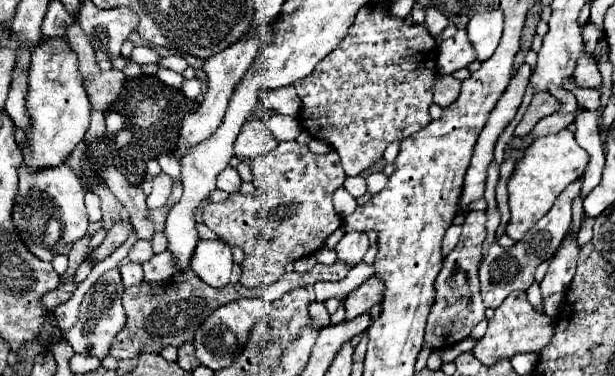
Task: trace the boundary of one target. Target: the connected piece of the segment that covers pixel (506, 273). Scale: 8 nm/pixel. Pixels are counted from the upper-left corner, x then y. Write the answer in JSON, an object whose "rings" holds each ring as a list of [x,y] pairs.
{"rings":[[[576,180],[572,182],[562,194],[560,198],[556,198],[552,210],[540,218],[540,222],[536,222],[536,226],[532,230],[526,232],[524,240],[518,242],[514,248],[508,248],[502,256],[494,256],[494,244],[488,248],[482,264],[480,264],[480,286],[482,286],[482,300],[484,300],[484,306],[486,308],[496,308],[504,302],[504,298],[514,292],[514,290],[528,290],[534,282],[534,272],[536,268],[554,256],[554,252],[558,250],[570,222],[572,222],[572,200],[574,196],[580,192],[580,186],[582,186],[582,180]]]}

